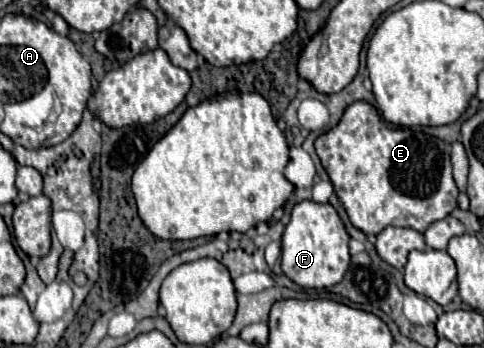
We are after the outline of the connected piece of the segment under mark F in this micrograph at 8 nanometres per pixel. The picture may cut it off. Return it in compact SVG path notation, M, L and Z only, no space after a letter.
M301 201L291 213L291 221L285 227L281 239L281 269L283 273L305 289L323 289L337 285L351 263L349 255L349 235L343 227L333 205Z

